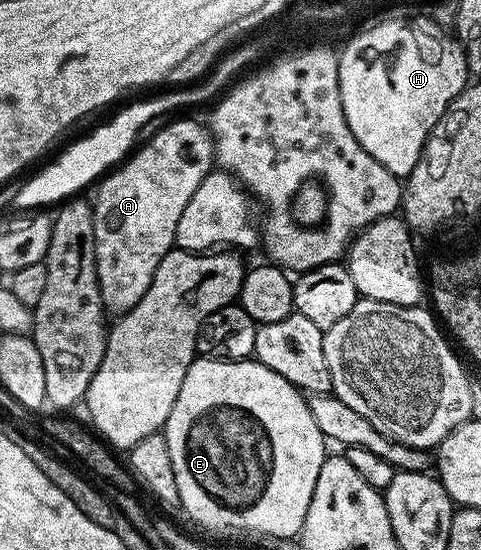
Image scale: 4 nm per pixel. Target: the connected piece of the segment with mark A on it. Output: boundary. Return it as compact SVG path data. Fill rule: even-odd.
M190 118L163 123L163 128L147 144L139 143L97 185L98 197L92 200L94 249L100 294L107 313L128 312L144 298L154 281L156 266L175 247L176 222L180 222L184 206L188 206L192 194L196 194L196 186L215 167L214 137L209 127L186 119Z

